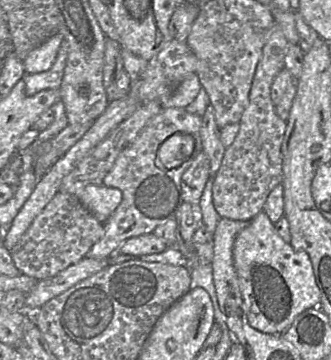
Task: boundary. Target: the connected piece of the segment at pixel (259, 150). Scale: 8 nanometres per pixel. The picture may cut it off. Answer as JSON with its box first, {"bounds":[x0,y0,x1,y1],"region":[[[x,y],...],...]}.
{"bounds":[212,22,289,221],"region":[[[275,22],[266,38],[261,58],[256,67],[249,93],[249,103],[239,121],[239,132],[233,143],[226,148],[220,168],[213,179],[212,202],[216,212],[221,218],[250,221],[255,215],[262,211],[270,192],[281,183],[283,177],[281,146],[287,127],[287,121],[279,117],[276,112],[275,103],[271,97],[271,85],[277,74],[284,69],[284,58],[289,44],[284,31],[278,23]]]}

